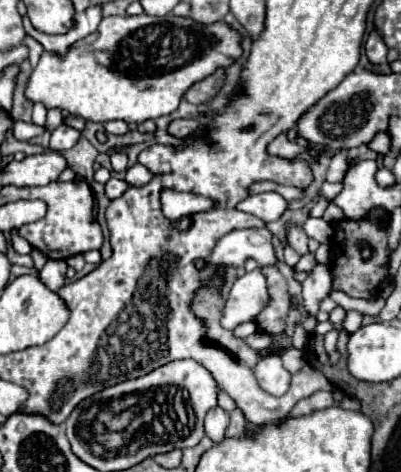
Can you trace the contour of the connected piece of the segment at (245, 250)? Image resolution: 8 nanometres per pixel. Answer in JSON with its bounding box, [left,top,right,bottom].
[198,228,276,266]

